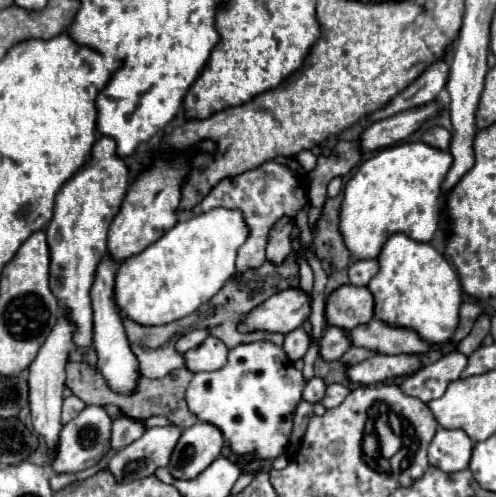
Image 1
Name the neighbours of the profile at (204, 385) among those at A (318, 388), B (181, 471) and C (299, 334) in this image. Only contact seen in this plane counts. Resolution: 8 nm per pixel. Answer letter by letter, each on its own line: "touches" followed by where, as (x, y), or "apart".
A: touches (303, 389)
B: touches (214, 426)
C: touches (286, 354)

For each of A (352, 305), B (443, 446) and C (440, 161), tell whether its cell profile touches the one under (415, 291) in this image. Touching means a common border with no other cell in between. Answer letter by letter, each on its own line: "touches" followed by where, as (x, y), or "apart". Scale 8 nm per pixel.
A: touches (374, 300)
B: apart
C: touches (406, 236)

